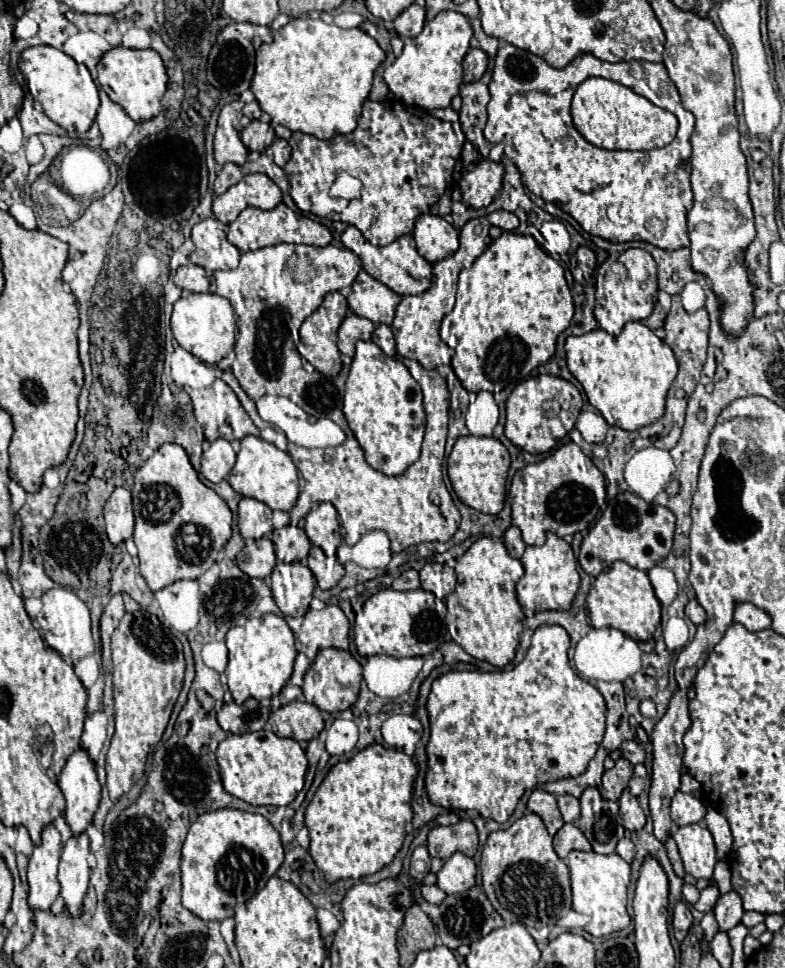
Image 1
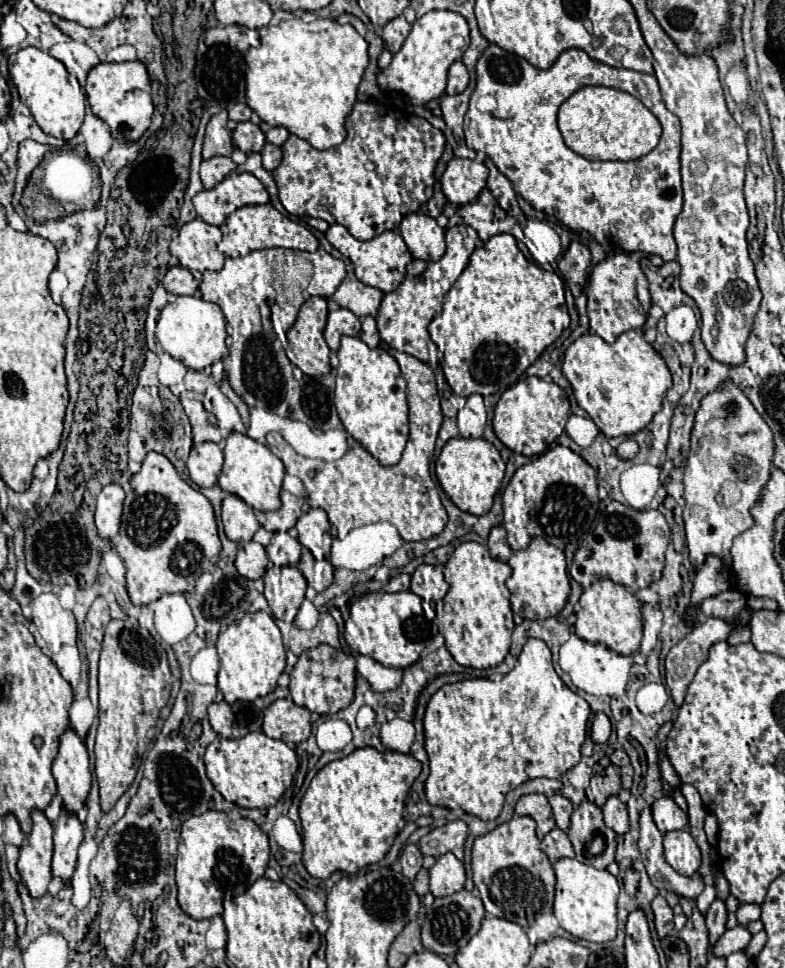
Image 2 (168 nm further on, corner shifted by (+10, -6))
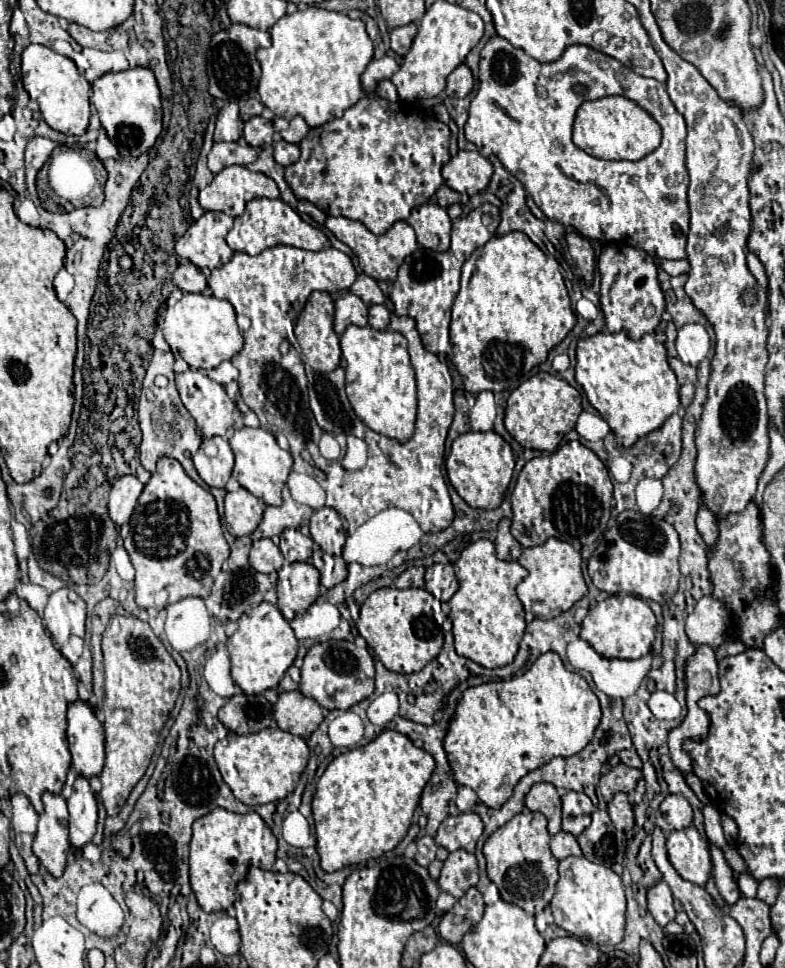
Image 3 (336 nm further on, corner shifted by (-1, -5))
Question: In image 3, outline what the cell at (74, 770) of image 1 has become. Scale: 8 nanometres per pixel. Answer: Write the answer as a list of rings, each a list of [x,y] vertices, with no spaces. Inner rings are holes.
[[[80,699],[68,707],[68,745],[76,775],[98,777],[104,765],[104,729],[96,711]]]

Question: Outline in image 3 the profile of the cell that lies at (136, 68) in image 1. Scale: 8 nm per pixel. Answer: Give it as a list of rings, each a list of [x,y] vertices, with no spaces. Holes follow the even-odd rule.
[[[134,67],[126,71],[112,71],[92,83],[92,103],[100,115],[100,123],[106,129],[110,141],[122,155],[138,157],[146,153],[162,131],[162,107],[160,89],[152,69]]]

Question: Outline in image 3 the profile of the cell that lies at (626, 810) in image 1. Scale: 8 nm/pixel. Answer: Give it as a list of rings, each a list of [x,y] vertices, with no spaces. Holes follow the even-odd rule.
[[[616,793],[616,797],[608,803],[608,813],[616,829],[630,831],[634,827],[634,811],[626,793]]]

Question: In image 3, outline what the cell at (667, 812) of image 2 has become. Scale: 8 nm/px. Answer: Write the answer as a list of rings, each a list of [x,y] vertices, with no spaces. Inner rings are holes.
[[[668,795],[658,811],[656,811],[656,825],[668,835],[678,829],[686,829],[692,825],[692,807],[682,795]]]

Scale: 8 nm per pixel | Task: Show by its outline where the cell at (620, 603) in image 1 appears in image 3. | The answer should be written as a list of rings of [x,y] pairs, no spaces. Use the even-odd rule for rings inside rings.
[[[606,595],[600,597],[594,607],[590,607],[580,627],[580,637],[590,643],[600,655],[618,659],[640,659],[652,649],[656,617],[648,603],[636,595]]]

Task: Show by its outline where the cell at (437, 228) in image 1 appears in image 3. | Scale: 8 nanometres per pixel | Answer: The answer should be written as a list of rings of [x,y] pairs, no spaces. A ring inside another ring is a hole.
[[[426,203],[416,209],[412,209],[412,215],[408,217],[410,227],[416,231],[418,243],[428,251],[448,251],[450,247],[450,231],[452,223],[440,205]]]

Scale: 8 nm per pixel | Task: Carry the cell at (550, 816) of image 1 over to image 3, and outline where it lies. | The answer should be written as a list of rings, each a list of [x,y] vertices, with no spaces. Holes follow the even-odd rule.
[[[536,783],[526,795],[526,807],[530,811],[538,811],[548,819],[548,833],[556,835],[562,827],[562,801],[560,793],[554,785]]]

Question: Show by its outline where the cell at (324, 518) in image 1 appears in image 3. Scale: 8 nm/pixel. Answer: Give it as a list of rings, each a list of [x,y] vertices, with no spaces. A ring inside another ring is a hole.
[[[322,507],[318,511],[314,511],[312,519],[310,519],[310,533],[314,543],[330,553],[330,555],[340,555],[342,547],[344,547],[344,539],[346,539],[346,531],[342,527],[340,515],[334,509]]]

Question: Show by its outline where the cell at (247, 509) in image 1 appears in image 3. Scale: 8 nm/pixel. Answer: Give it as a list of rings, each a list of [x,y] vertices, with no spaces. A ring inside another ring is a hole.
[[[238,489],[234,493],[226,495],[226,507],[224,507],[224,517],[226,523],[232,527],[234,537],[244,537],[252,535],[256,527],[262,521],[262,505],[260,501],[246,489]]]

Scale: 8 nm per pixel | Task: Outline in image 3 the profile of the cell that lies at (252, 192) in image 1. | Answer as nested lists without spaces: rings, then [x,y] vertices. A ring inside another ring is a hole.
[[[242,165],[222,169],[214,181],[200,191],[204,211],[222,211],[228,217],[244,213],[244,205],[258,197],[280,197],[278,185],[264,173],[252,173]]]

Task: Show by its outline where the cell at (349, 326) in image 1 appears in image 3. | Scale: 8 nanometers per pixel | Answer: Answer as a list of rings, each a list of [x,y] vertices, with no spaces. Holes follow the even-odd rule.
[[[348,293],[346,297],[334,301],[336,315],[334,315],[334,331],[342,335],[348,325],[366,327],[368,325],[368,307],[360,301],[360,297]]]

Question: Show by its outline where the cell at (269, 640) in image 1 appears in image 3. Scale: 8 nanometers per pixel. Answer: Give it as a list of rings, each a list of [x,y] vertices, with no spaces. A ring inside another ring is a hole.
[[[266,601],[260,603],[256,609],[252,609],[250,617],[248,617],[248,613],[244,613],[238,623],[240,623],[240,627],[234,631],[234,635],[226,643],[230,661],[232,661],[234,683],[246,695],[256,695],[256,693],[264,693],[268,689],[276,689],[280,679],[284,677],[286,669],[296,659],[298,639],[290,627],[290,623],[282,617],[278,607],[274,607]]]

